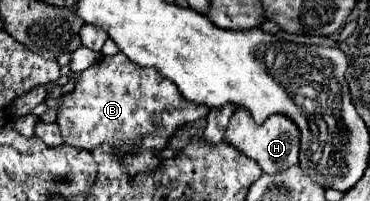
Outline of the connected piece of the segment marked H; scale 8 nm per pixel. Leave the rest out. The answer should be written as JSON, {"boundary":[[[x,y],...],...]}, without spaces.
{"boundary":[[[236,110],[232,116],[228,130],[224,134],[224,142],[234,146],[238,152],[244,152],[244,156],[256,160],[264,174],[276,174],[284,172],[290,166],[298,164],[298,150],[300,150],[300,132],[296,132],[296,126],[286,116],[270,116],[264,124],[252,124],[248,120],[248,112]]]}

